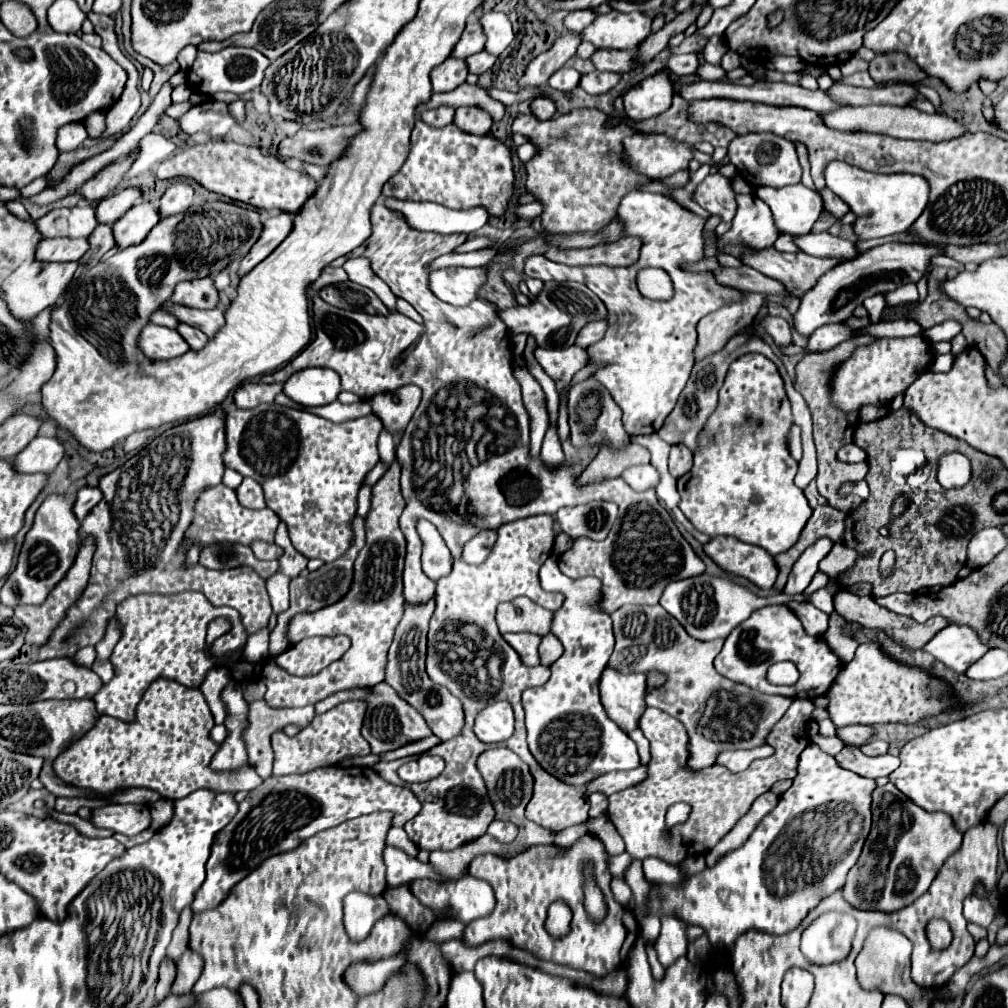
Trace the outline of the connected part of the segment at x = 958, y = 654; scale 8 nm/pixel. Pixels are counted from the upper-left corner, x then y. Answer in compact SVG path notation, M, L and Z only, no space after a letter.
M950 624L948 628L940 630L936 638L932 638L924 646L924 650L940 662L944 662L948 668L956 672L966 672L990 648L976 636L976 632L970 626Z

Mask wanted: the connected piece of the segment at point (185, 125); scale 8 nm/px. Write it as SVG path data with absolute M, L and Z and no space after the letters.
M206 100L198 106L192 106L184 116L180 116L180 128L194 136L192 132L204 132L210 138L224 138L232 124L236 124L234 116L228 112L228 104Z

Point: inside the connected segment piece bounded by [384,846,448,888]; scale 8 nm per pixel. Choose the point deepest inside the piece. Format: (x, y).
(402, 869)

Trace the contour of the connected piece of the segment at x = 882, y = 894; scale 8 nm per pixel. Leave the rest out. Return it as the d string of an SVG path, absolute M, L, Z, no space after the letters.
M894 784L872 794L872 830L856 866L848 872L844 898L860 910L894 912L910 906L932 884L944 860L962 844L962 832L944 812L926 812L908 800Z

